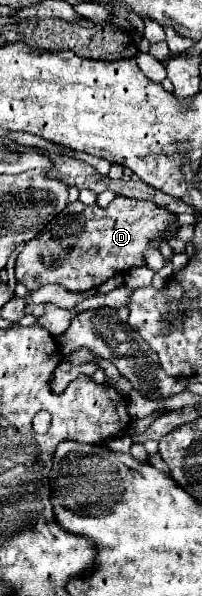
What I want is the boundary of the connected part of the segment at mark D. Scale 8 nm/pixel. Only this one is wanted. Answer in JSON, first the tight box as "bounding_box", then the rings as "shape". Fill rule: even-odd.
{"bounding_box":[16,196,186,292],"shape":[[[116,196],[106,208],[100,208],[96,204],[92,206],[84,206],[80,200],[74,204],[68,204],[50,224],[46,224],[46,228],[34,236],[18,254],[16,260],[16,280],[26,284],[26,288],[30,292],[46,286],[46,284],[60,284],[70,292],[86,292],[94,286],[104,284],[108,278],[112,278],[114,274],[124,274],[134,266],[144,266],[144,250],[154,244],[160,246],[160,240],[168,240],[168,244],[172,246],[172,250],[176,252],[184,252],[186,244],[176,238],[176,230],[180,228],[180,224],[172,224],[172,214],[166,208],[160,208],[152,202],[144,202],[144,200],[130,200],[124,196]]]}

